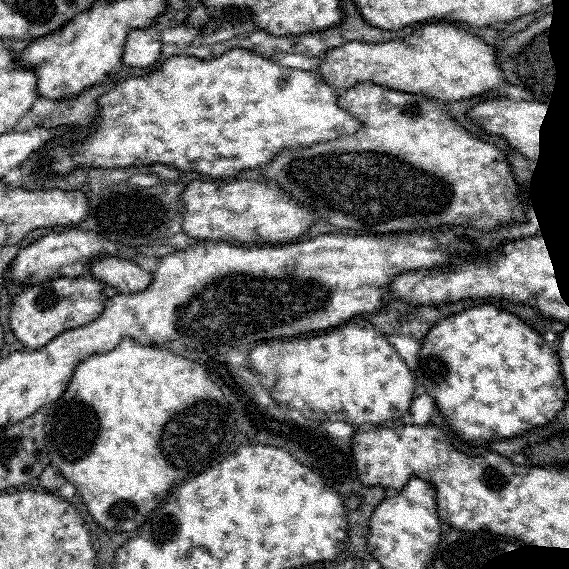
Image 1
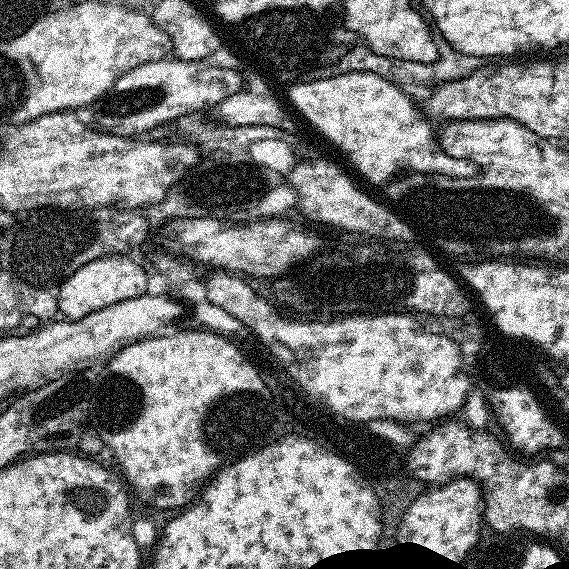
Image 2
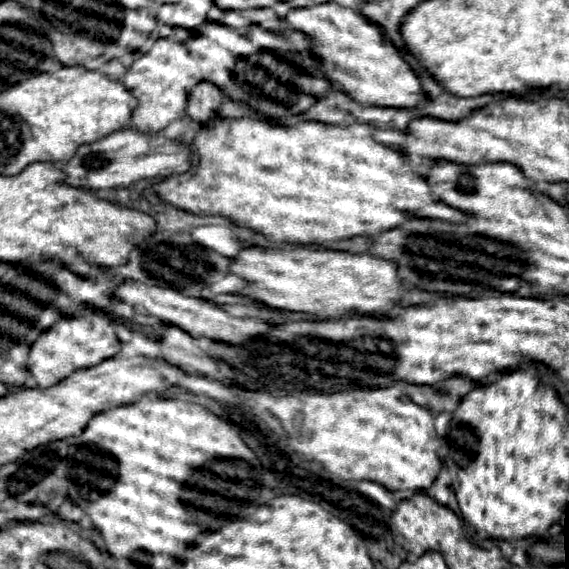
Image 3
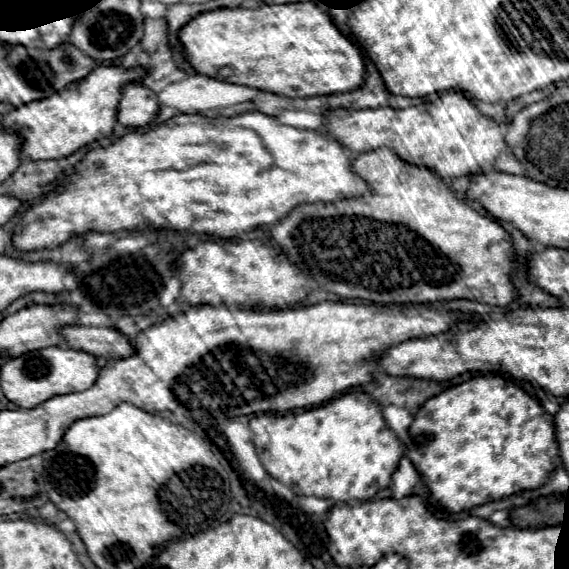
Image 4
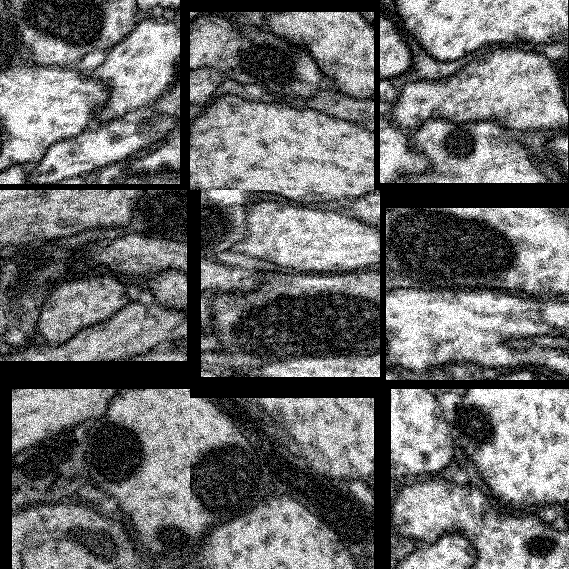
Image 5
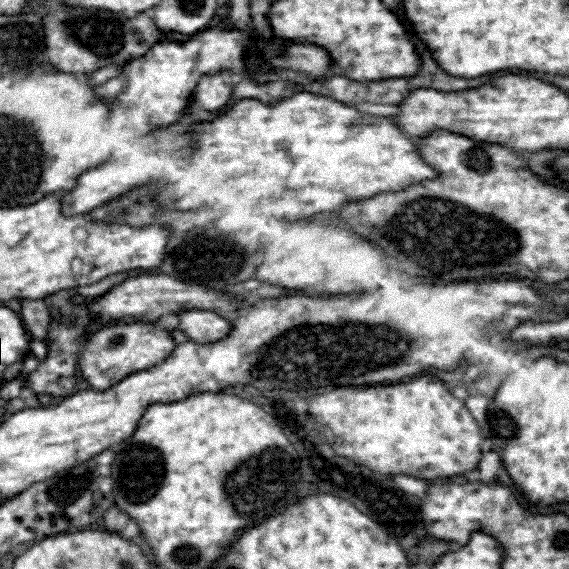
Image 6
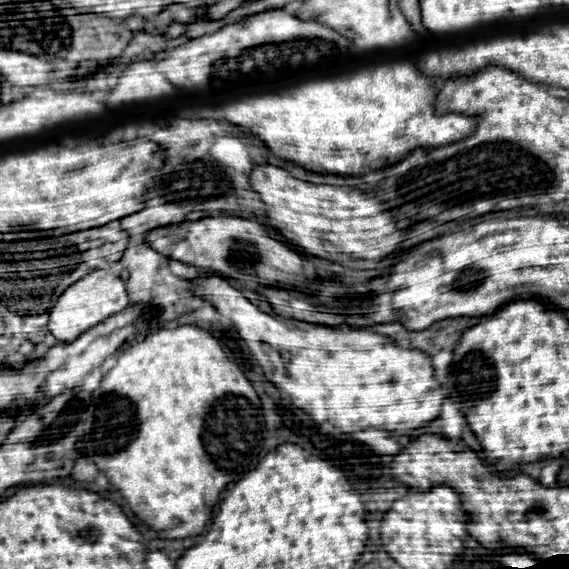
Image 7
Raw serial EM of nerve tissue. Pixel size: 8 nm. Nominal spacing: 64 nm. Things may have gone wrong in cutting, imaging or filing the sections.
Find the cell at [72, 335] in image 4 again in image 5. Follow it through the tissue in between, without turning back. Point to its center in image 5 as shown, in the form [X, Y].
[172, 289]

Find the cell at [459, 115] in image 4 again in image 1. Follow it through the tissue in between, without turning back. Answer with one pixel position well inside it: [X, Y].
[439, 61]

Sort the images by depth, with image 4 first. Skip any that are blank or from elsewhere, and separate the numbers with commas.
4, 1, 6, 5, 3, 2, 7

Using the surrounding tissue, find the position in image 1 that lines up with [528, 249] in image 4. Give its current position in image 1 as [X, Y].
[515, 169]

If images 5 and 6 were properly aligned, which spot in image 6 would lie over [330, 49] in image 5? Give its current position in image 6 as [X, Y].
[347, 31]

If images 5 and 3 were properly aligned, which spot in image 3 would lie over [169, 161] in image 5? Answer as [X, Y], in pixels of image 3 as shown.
[165, 197]

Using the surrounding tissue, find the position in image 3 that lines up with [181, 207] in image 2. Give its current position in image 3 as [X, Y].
[146, 274]

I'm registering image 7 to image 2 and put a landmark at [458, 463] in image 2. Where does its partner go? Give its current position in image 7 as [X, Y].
[435, 471]

